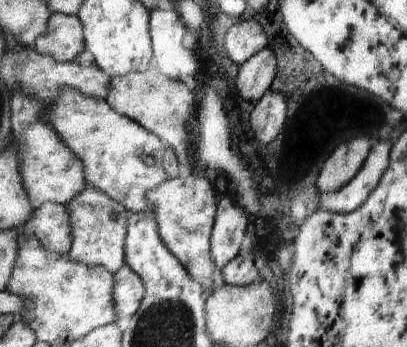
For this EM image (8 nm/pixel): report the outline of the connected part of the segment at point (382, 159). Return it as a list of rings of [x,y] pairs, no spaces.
[[[376,142],[370,149],[358,174],[336,192],[320,193],[320,208],[328,212],[348,214],[366,202],[370,192],[376,188],[382,174],[388,170],[390,142]]]

